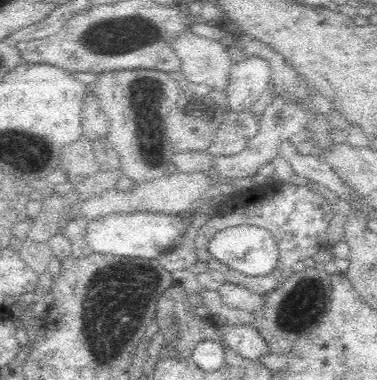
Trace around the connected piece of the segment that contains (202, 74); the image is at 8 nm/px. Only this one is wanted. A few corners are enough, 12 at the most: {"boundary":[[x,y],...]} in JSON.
{"boundary":[[192,32],[173,46],[184,78],[228,99],[228,44]]}

